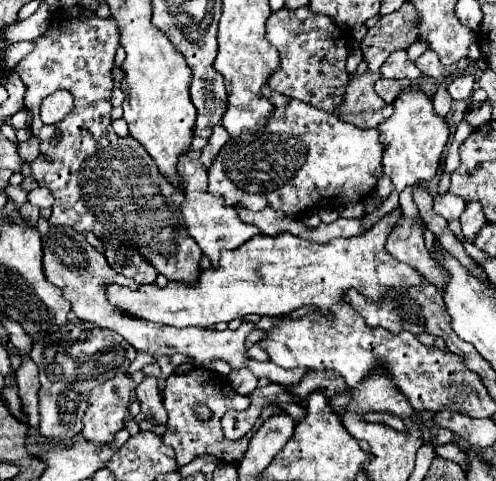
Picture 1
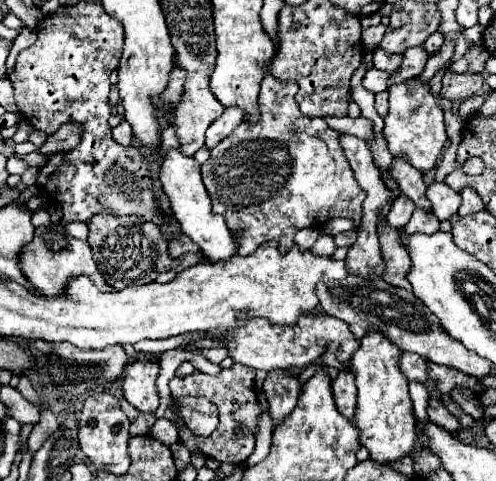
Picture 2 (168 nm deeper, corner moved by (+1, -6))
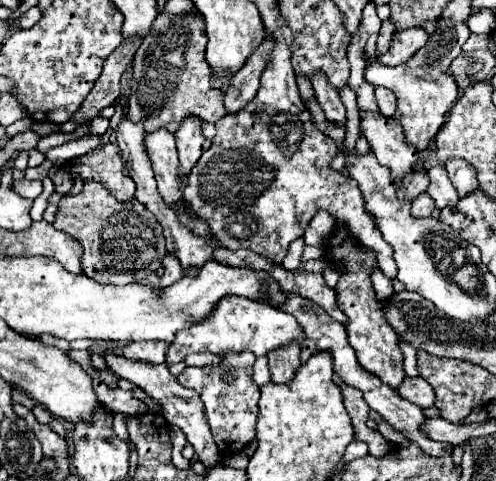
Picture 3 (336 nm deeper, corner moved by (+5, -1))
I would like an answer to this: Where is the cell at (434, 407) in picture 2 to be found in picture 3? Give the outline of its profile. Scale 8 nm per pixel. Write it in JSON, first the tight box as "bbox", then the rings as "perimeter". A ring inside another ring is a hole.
{"bbox":[400,377,436,409],"perimeter":[[[406,377],[406,379],[404,379],[404,385],[400,385],[400,395],[402,395],[404,399],[412,401],[414,405],[420,405],[422,409],[432,407],[434,401],[436,401],[434,389],[432,389],[422,377],[416,377],[416,379]]]}

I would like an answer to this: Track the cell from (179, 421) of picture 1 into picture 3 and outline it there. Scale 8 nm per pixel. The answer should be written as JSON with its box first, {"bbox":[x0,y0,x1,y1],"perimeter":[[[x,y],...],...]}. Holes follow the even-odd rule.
{"bbox":[178,353,260,451],"perimeter":[[[228,353],[220,367],[186,367],[178,381],[180,385],[194,389],[202,395],[212,437],[218,445],[218,451],[232,445],[246,447],[256,437],[256,417],[258,417],[258,399],[260,389],[252,383],[252,353]]]}

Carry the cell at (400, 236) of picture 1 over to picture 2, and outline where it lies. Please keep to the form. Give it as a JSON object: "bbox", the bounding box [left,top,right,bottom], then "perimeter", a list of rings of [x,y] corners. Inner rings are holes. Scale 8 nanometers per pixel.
{"bbox":[404,208,438,234],"perimeter":[[[416,208],[410,222],[404,226],[404,230],[408,234],[414,234],[414,232],[422,232],[422,234],[432,234],[438,230],[438,218],[430,212],[430,210],[420,210]]]}

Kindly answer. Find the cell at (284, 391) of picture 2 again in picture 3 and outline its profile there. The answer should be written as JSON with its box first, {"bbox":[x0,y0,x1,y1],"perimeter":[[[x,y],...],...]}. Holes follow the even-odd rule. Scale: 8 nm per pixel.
{"bbox":[268,345,300,383],"perimeter":[[[284,345],[284,349],[274,349],[268,353],[268,367],[272,383],[290,383],[300,367],[300,347]]]}

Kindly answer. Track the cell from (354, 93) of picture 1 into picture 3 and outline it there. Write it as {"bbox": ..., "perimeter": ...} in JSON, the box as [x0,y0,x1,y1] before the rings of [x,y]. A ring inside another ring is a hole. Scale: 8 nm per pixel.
{"bbox":[378,27,428,65],"perimeter":[[[420,27],[396,31],[390,43],[390,51],[380,55],[378,59],[384,65],[400,65],[410,57],[414,57],[426,45],[426,41],[428,41],[428,33]]]}

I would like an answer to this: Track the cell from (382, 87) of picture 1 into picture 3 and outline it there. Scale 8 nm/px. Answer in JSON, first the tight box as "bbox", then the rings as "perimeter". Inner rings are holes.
{"bbox":[376,87,396,117],"perimeter":[[[376,87],[376,103],[384,117],[392,117],[392,113],[396,111],[396,97],[384,87]]]}

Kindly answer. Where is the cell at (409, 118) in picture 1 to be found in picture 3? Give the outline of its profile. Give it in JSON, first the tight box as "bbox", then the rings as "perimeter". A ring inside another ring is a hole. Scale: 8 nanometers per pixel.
{"bbox":[364,19,470,151],"perimeter":[[[438,19],[436,27],[438,31],[430,35],[426,47],[420,49],[420,53],[412,57],[412,61],[406,61],[404,65],[396,65],[396,67],[386,67],[374,61],[366,67],[366,75],[364,75],[372,85],[382,85],[396,95],[398,109],[392,119],[402,125],[408,143],[412,143],[418,151],[424,151],[428,143],[436,137],[436,133],[446,123],[448,111],[458,99],[458,87],[448,75],[448,65],[452,63],[454,57],[462,53],[462,45],[470,37],[470,31],[466,29],[464,23],[444,25],[444,21]]]}

